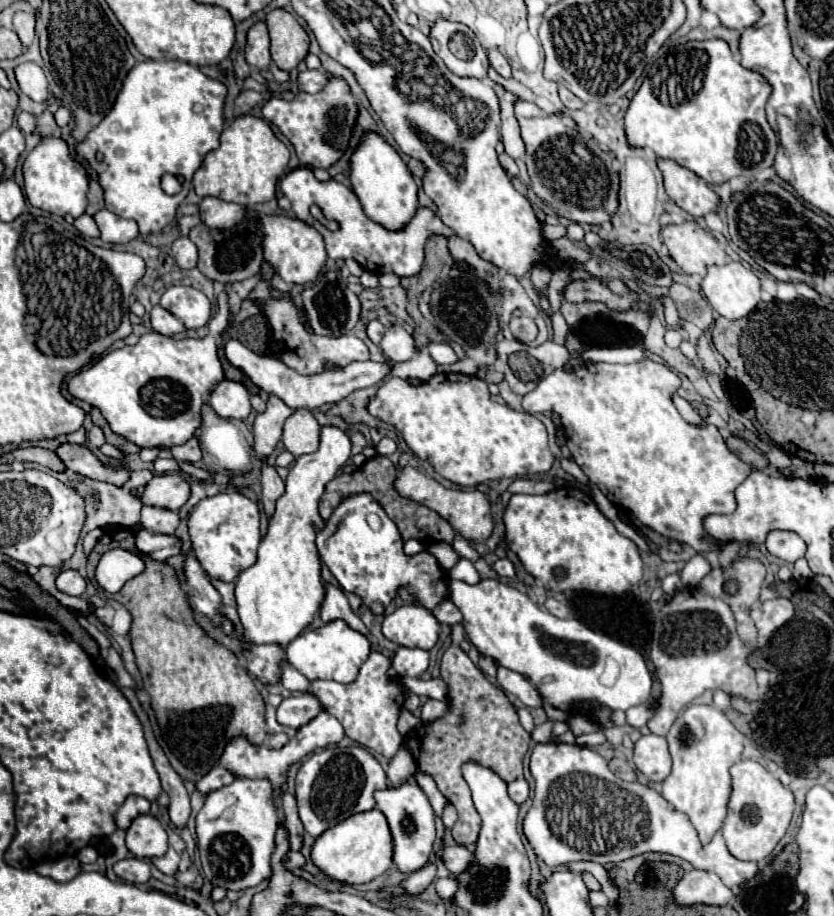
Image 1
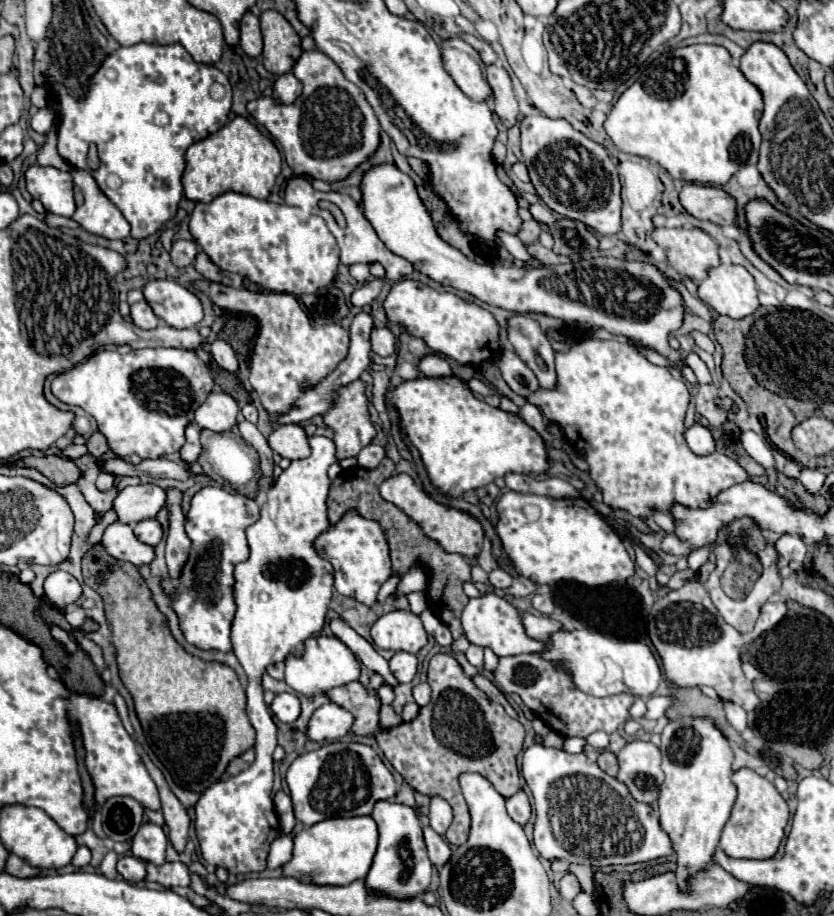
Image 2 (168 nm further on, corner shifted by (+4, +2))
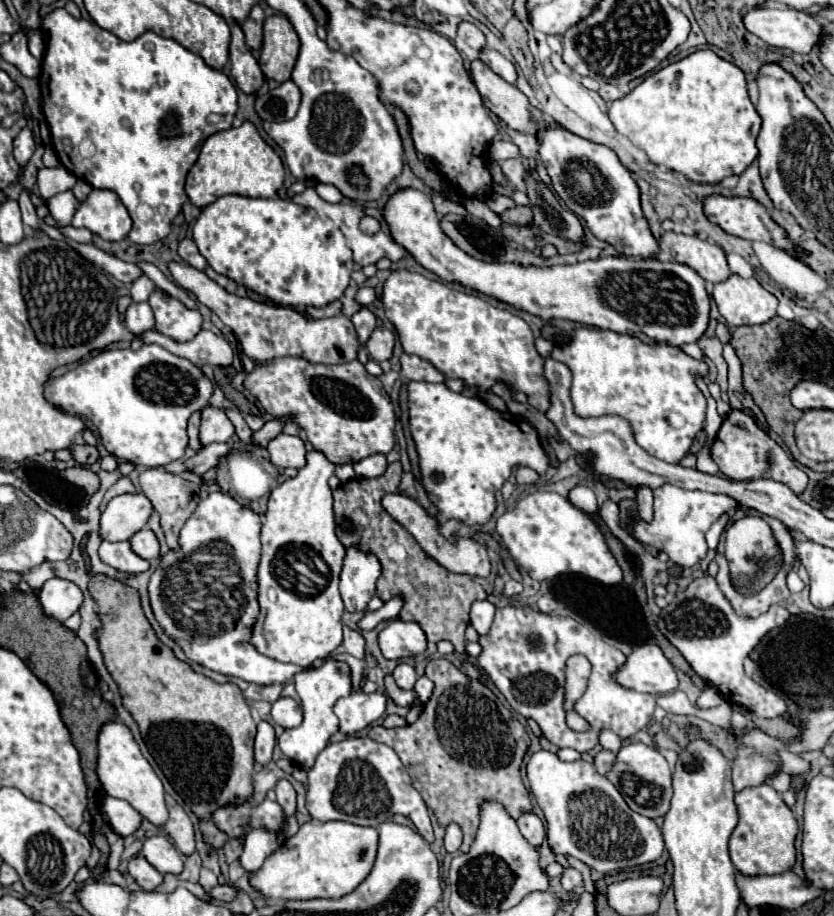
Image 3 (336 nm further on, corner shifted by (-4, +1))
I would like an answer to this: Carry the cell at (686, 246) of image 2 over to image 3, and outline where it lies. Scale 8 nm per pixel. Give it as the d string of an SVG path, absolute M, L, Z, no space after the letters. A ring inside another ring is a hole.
M668 231L660 239L660 249L668 251L676 263L684 263L698 271L708 283L720 283L732 273L724 251L718 245L702 241L694 235Z

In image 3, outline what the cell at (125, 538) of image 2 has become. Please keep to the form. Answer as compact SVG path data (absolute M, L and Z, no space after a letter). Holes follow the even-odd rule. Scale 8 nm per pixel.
M128 541L102 543L100 545L100 559L102 559L102 563L114 567L120 573L132 573L132 575L138 575L150 567L150 563L146 559L140 559L130 549Z

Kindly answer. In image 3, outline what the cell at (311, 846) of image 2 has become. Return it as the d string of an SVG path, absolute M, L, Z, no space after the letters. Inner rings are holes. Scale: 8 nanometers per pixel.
M308 821L284 845L272 851L264 865L248 875L250 885L264 899L340 899L352 893L372 871L378 847L378 831L344 821Z

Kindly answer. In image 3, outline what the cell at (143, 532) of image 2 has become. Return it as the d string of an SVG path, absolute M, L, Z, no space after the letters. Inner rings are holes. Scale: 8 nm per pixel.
M148 527L140 529L140 531L130 539L130 547L132 547L132 551L134 551L138 557L142 557L142 559L146 559L146 561L152 561L152 559L156 559L156 557L160 555L158 539L156 539L156 535L154 535Z

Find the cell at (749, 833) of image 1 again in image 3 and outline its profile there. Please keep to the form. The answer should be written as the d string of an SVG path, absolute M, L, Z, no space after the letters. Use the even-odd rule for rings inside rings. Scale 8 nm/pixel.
M770 785L748 787L736 793L734 803L738 809L738 825L730 835L730 859L734 867L746 877L778 875L792 869L796 863L794 841L798 823L778 791Z

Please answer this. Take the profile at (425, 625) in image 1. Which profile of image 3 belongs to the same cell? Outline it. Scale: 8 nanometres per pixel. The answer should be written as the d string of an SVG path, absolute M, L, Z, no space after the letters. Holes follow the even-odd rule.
M392 619L380 631L378 645L386 659L408 659L426 651L426 635L414 621Z

